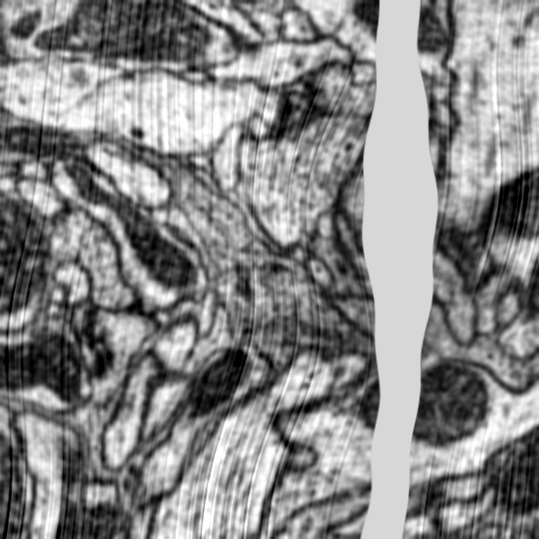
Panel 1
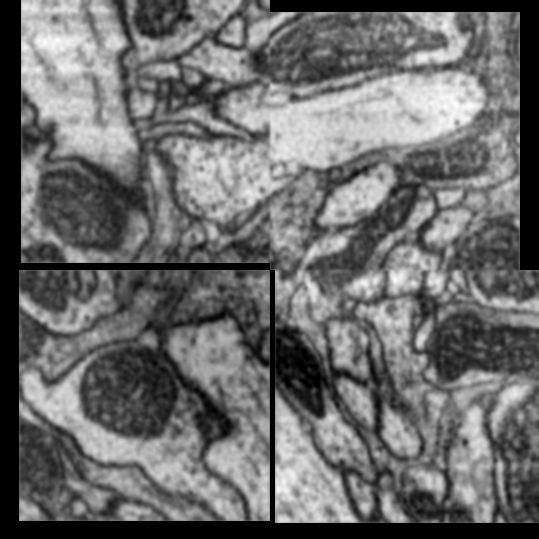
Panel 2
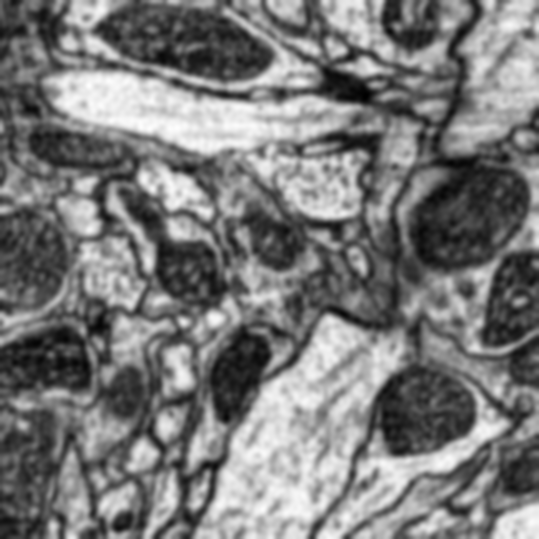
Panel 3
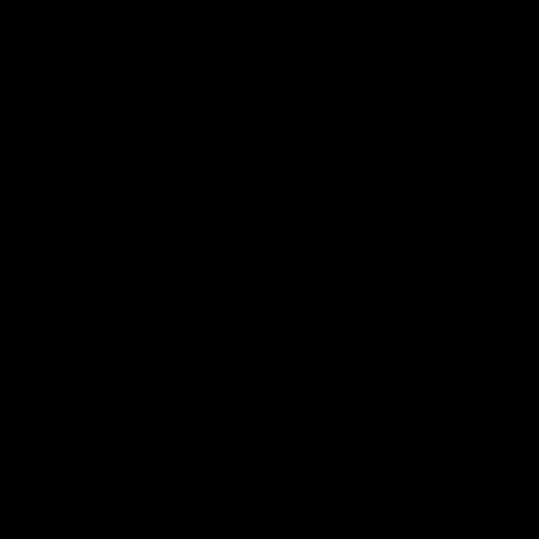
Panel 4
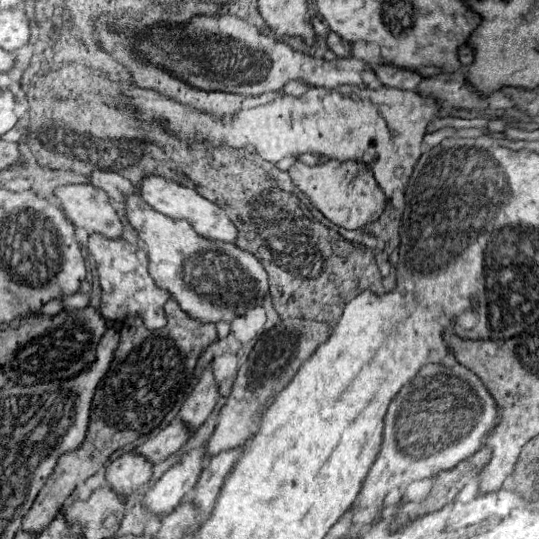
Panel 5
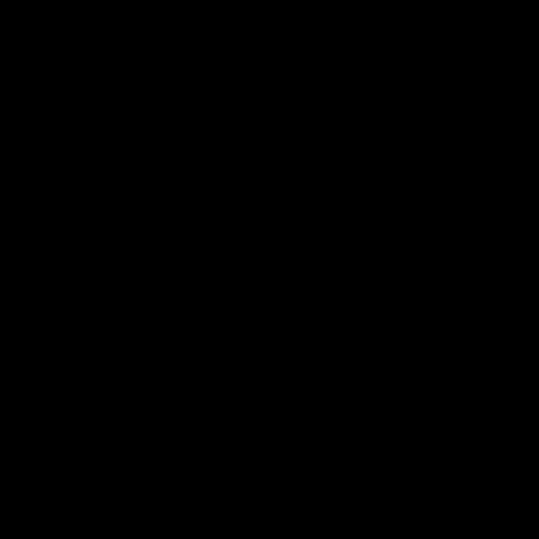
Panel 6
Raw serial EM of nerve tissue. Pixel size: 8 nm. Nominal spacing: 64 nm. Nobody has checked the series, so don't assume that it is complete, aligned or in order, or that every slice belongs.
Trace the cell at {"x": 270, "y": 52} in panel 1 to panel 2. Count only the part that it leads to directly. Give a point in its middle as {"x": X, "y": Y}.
{"x": 235, "y": 68}

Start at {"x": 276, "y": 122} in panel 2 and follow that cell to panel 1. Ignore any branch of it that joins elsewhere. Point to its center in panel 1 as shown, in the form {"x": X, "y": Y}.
{"x": 72, "y": 96}

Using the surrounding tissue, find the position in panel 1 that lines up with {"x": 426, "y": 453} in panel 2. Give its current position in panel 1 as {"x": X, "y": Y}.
{"x": 94, "y": 470}

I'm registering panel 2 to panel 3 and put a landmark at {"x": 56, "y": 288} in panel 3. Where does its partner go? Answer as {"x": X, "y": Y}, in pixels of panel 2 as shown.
{"x": 477, "y": 270}

